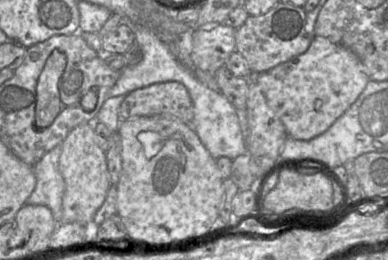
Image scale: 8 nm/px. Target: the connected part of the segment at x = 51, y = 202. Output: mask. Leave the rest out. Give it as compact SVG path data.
M61 144L56 145L33 166L36 186L26 201L26 204L47 206L58 223L61 221L65 190L65 182L58 167L61 151Z

